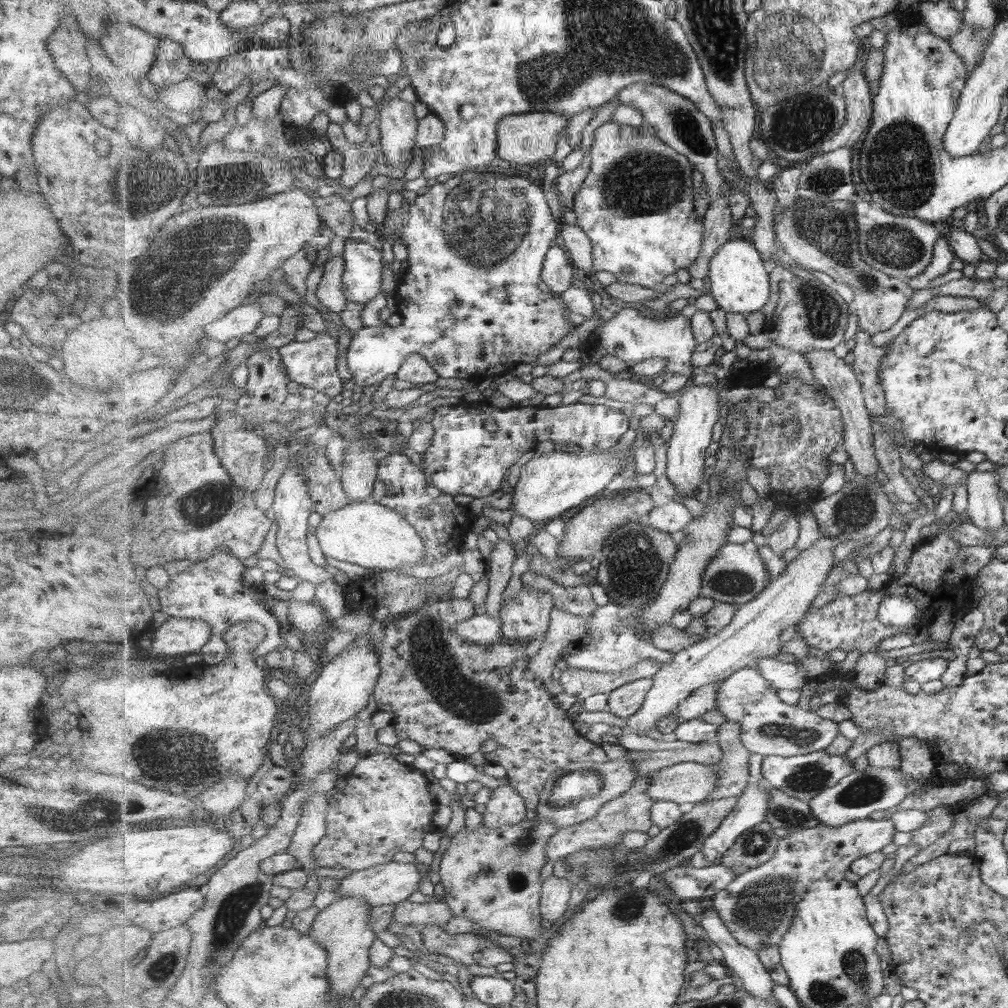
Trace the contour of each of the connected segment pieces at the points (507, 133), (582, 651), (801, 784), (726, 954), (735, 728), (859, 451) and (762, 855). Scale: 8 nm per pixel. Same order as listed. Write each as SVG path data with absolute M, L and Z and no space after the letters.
M557 112L514 114L501 119L497 125L499 128L497 129L499 146L497 154L500 162L519 165L551 162L559 144L559 132L566 130L567 124L569 124L569 116L563 116Z
M611 602L607 606L600 606L591 615L587 633L581 639L567 645L563 650L563 659L569 668L587 669L605 674L619 673L645 658L657 659L663 666L675 657L675 652L661 650L659 646L655 646L653 641L641 640L639 634L629 627L629 623L623 621L625 618L619 616L619 610L621 610L621 605Z
M825 749L792 757L767 756L763 762L763 776L767 784L808 803L826 788L837 786L854 769L853 763L849 763L845 755L831 755Z
M701 898L700 905L703 908L703 918L701 918L701 927L705 930L706 939L715 945L720 957L723 960L723 965L727 967L729 973L734 977L742 978L743 987L746 988L748 992L751 992L755 997L763 997L763 999L775 999L774 990L772 987L775 982L771 979L770 970L768 970L760 957L758 952L740 944L729 931L729 928L725 925L725 922L720 918L720 915L716 912L714 908L714 902L712 898Z
M725 721L719 726L715 741L724 751L724 755L717 761L717 775L719 775L717 788L707 800L739 798L750 784L749 760L752 754L745 747L740 736L741 723L739 722Z
M811 348L807 352L803 352L805 358L811 363L813 376L817 378L822 386L827 388L827 392L831 394L837 407L840 407L844 415L844 441L843 447L848 455L856 472L864 476L872 476L880 469L880 463L875 458L875 450L872 446L871 435L873 428L871 423L871 413L867 410L866 400L864 399L864 390L861 381L858 379L853 366L847 364L840 355L835 356L833 350L819 350L819 348Z
M765 821L746 830L725 853L722 864L740 875L769 862L777 852L781 839L773 829L773 825Z

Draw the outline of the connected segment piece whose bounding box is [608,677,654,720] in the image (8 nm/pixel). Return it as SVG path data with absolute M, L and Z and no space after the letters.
M654 677L636 680L610 693L610 712L621 720L635 715L647 699L649 690L653 688Z

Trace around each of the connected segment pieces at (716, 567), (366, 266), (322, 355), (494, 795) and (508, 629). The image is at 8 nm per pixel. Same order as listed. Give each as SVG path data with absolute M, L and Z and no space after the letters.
M752 541L744 543L726 543L717 556L713 556L712 564L707 568L701 587L701 596L713 598L716 601L741 606L758 598L759 594L769 587L772 580L769 570L759 554L759 547Z
M345 240L343 292L348 302L369 304L381 294L383 259L381 249L370 240Z
M325 332L313 335L310 341L297 342L293 340L287 345L277 348L287 374L293 381L315 388L331 398L339 396L345 390L345 379L339 376L339 341Z
M508 783L492 789L490 800L485 805L483 825L489 828L517 826L531 814L523 796Z
M523 584L512 597L503 601L501 633L506 642L535 640L550 630L551 610L556 606L549 591Z

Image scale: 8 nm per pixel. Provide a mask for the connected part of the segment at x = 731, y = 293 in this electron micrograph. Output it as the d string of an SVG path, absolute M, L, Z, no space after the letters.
M751 240L723 243L709 263L710 291L718 306L726 313L746 314L763 310L771 296L770 268L761 251Z

